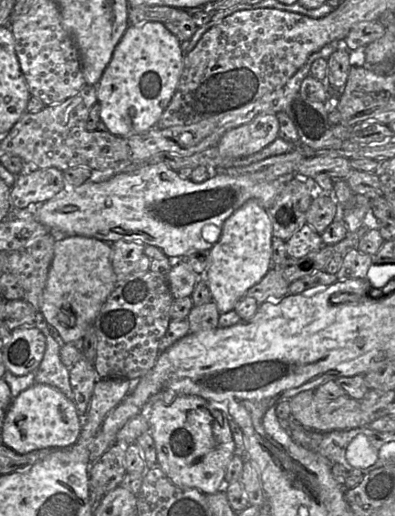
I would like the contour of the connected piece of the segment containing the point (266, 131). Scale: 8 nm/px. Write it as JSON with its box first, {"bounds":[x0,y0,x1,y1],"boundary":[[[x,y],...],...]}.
{"bounds":[217,114,279,157],"boundary":[[[259,114],[249,123],[227,131],[217,149],[225,157],[247,157],[271,144],[279,137],[276,114]]]}

